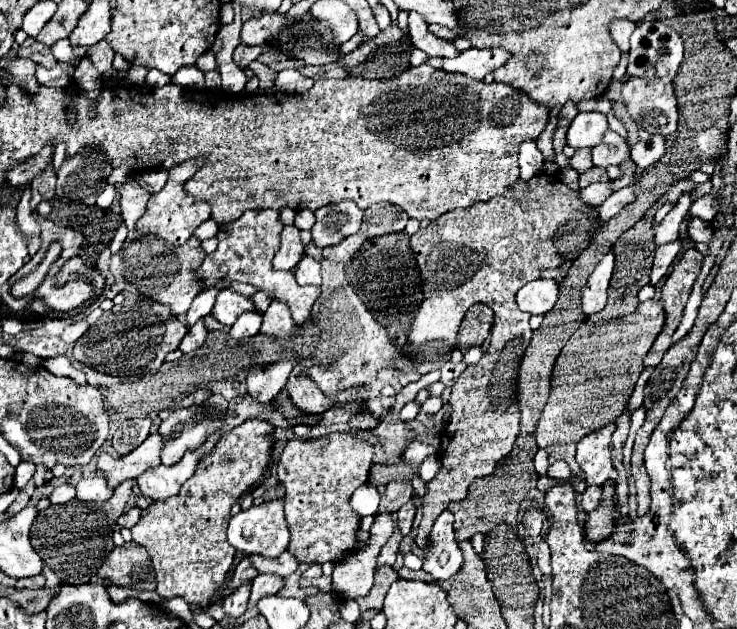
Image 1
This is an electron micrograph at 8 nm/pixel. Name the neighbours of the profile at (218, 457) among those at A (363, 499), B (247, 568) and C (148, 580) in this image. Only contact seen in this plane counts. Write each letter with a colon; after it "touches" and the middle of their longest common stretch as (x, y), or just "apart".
A: apart
B: touches (225, 583)
C: touches (150, 561)

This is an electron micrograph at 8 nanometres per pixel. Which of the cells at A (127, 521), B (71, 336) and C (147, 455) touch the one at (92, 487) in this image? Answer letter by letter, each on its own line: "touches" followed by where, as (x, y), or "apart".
A: apart
B: apart
C: touches (107, 482)

